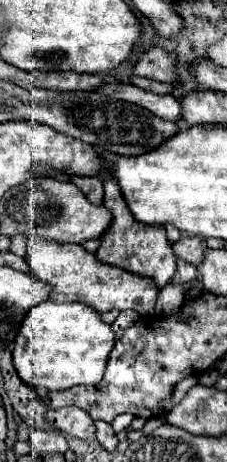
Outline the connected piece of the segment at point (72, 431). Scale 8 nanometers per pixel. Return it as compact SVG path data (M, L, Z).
M61 407L55 411L47 411L47 421L61 433L79 439L95 439L93 417L79 407Z

